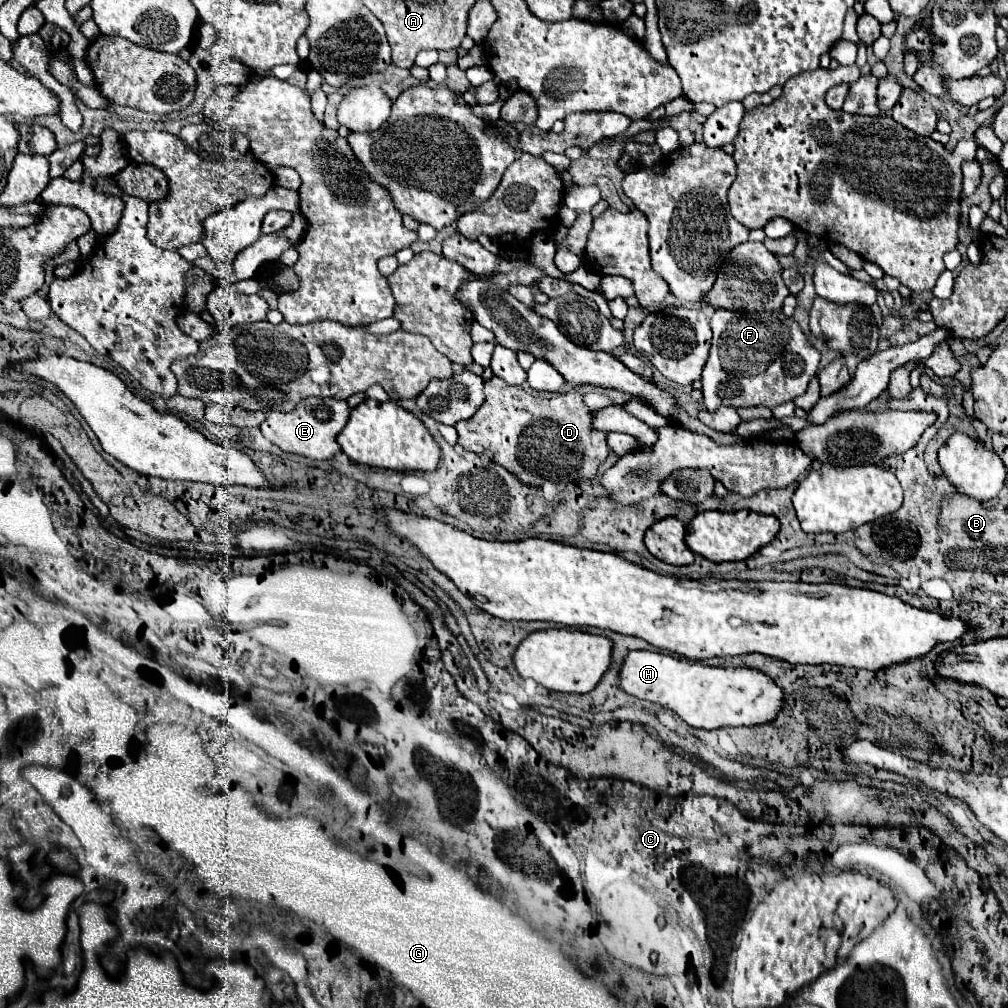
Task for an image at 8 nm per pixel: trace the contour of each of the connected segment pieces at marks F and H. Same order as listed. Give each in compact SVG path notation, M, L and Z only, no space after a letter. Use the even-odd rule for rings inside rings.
M717 309L711 317L711 329L713 329L713 345L701 377L703 381L701 391L707 409L715 409L721 405L731 405L735 409L765 405L773 409L785 401L793 401L795 397L803 395L807 391L811 377L819 369L821 353L811 345L807 335L801 331L799 323L793 317L785 317L783 311L747 313L747 311Z
M631 651L621 667L623 691L639 699L659 703L675 711L685 723L699 729L719 729L723 725L765 725L783 711L787 693L769 675L753 667L707 667L699 661L677 659L673 655Z

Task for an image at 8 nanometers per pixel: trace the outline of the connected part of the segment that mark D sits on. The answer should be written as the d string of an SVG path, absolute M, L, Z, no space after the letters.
M491 377L489 381L485 381L485 395L487 399L483 407L479 407L479 411L471 419L459 421L455 425L459 435L457 443L467 451L487 455L491 461L503 465L507 471L511 471L527 485L539 487L545 481L567 485L567 483L581 483L583 479L593 479L597 475L599 465L607 459L611 451L611 447L607 445L607 431L595 431L591 427L595 411L583 403L583 393L579 391L569 391L553 397L539 397L523 391L521 387L507 385L499 377Z

